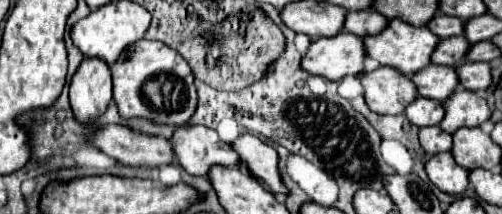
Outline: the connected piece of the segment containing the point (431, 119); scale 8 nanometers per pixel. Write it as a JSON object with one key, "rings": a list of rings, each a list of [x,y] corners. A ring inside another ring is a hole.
{"rings":[[[418,97],[414,103],[410,103],[404,113],[410,119],[410,123],[414,123],[418,127],[438,125],[444,119],[442,103],[432,101],[432,99],[424,99],[424,97]]]}

